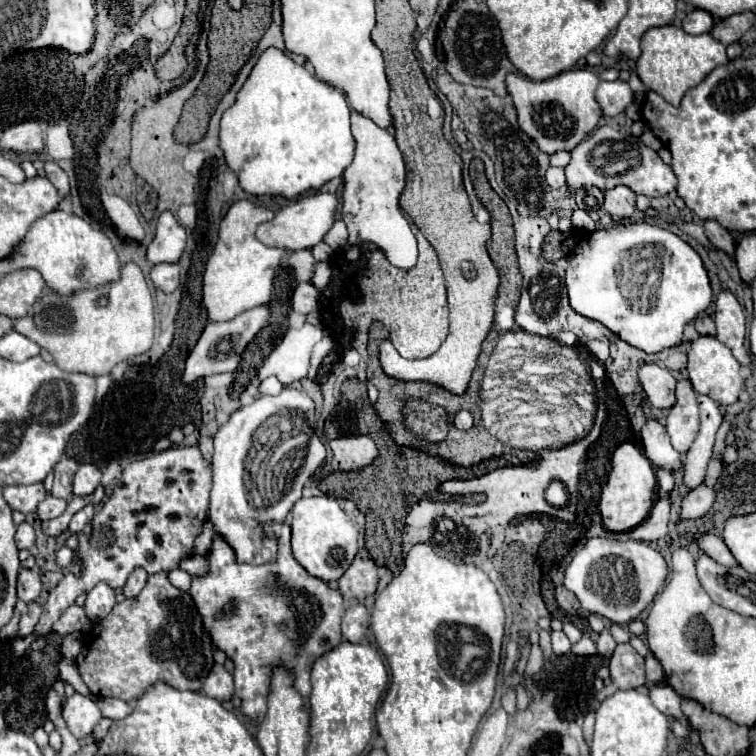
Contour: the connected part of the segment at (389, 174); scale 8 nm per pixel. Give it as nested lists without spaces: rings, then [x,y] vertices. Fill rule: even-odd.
[[[352,111],[352,135],[356,141],[356,153],[354,161],[344,171],[342,189],[342,221],[348,227],[348,245],[344,249],[374,243],[386,253],[394,267],[412,269],[416,265],[418,249],[416,237],[398,205],[398,197],[406,185],[406,169],[394,133],[390,129],[378,129],[374,121]]]

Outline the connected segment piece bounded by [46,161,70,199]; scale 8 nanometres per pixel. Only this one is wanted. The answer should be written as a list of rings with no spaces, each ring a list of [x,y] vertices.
[[[48,161],[46,163],[46,175],[50,179],[50,183],[58,189],[58,193],[62,195],[62,199],[70,199],[70,187],[68,187],[68,177],[66,173],[54,163],[54,161]]]

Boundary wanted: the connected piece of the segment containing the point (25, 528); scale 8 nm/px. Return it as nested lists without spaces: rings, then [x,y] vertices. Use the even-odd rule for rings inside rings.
[[[20,523],[18,525],[18,531],[16,531],[16,545],[18,549],[30,549],[36,541],[36,535],[34,535],[34,529],[30,523]]]

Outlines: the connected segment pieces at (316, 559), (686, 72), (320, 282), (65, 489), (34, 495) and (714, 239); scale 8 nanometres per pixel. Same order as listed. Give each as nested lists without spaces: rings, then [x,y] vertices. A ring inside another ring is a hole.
[[[312,481],[308,482],[302,499],[298,499],[290,509],[294,559],[310,575],[322,577],[322,581],[338,581],[358,553],[358,529],[354,524],[365,523],[365,515],[352,501],[326,495]]]
[[[664,25],[664,27],[652,27],[642,35],[642,55],[638,59],[638,77],[646,85],[646,89],[656,91],[662,95],[668,103],[680,105],[680,99],[684,93],[696,85],[700,85],[706,75],[716,69],[718,65],[726,65],[726,47],[716,41],[710,33],[690,35],[682,27]]]
[[[326,261],[316,263],[316,265],[314,265],[314,277],[312,277],[314,287],[316,287],[318,291],[322,291],[322,289],[328,285],[330,275],[332,275],[332,269],[330,269],[330,267],[326,267]]]
[[[62,457],[60,463],[54,467],[54,487],[52,487],[52,495],[54,497],[62,497],[66,501],[70,501],[74,497],[72,493],[72,477],[76,473],[76,461],[70,457]]]
[[[32,483],[32,485],[12,485],[4,487],[4,499],[10,505],[10,509],[20,511],[20,513],[34,513],[38,503],[44,501],[46,489],[42,483]]]
[[[708,219],[706,223],[704,223],[704,233],[706,233],[706,237],[708,237],[708,241],[716,247],[716,249],[720,249],[720,251],[724,251],[726,255],[730,255],[732,259],[734,259],[734,251],[736,251],[736,241],[732,239],[732,235],[724,229],[724,227],[720,227],[714,219]]]

